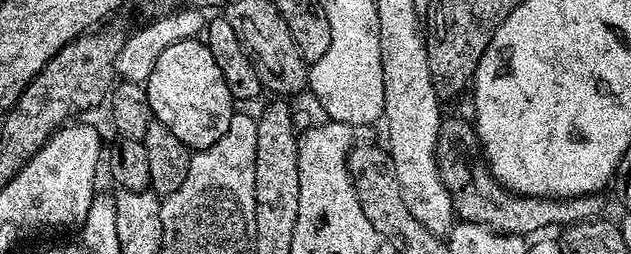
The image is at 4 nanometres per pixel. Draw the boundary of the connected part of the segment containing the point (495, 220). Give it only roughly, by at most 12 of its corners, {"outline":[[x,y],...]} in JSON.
{"outline":[[464,120],[436,160],[455,215],[506,235],[599,217],[603,195],[520,196],[494,178]]}

